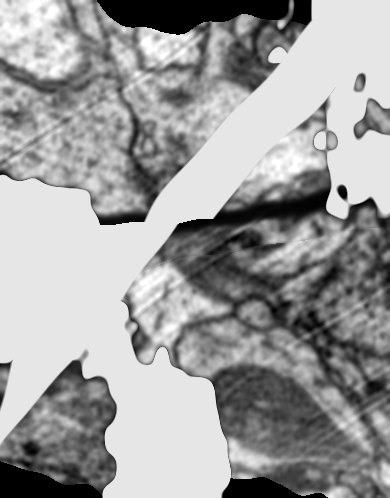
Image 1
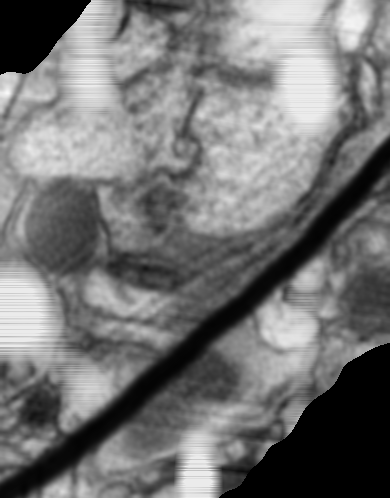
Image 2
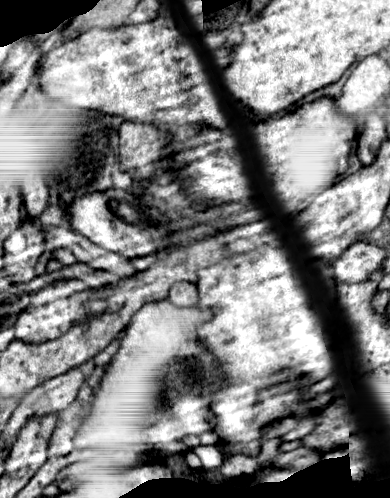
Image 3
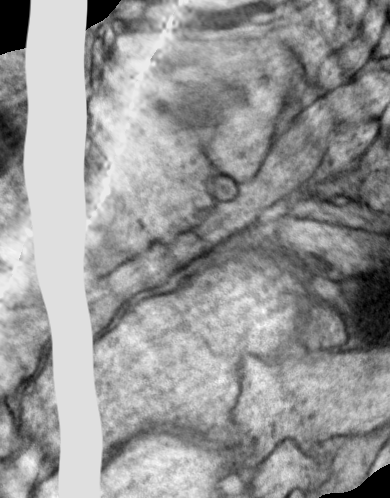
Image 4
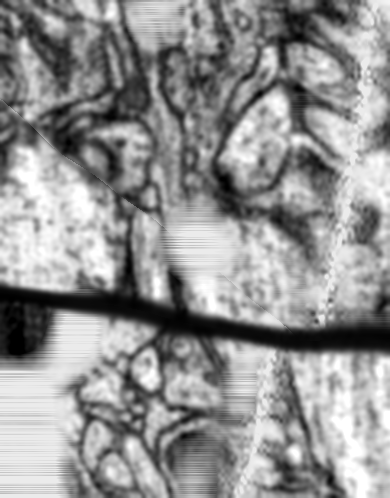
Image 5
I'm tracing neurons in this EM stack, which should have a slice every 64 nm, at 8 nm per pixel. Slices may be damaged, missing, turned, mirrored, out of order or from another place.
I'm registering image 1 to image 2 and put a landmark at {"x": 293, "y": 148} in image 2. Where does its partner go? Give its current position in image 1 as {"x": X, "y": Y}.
{"x": 48, "y": 170}

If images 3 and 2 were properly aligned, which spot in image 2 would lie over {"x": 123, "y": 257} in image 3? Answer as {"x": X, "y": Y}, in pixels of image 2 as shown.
{"x": 139, "y": 322}

